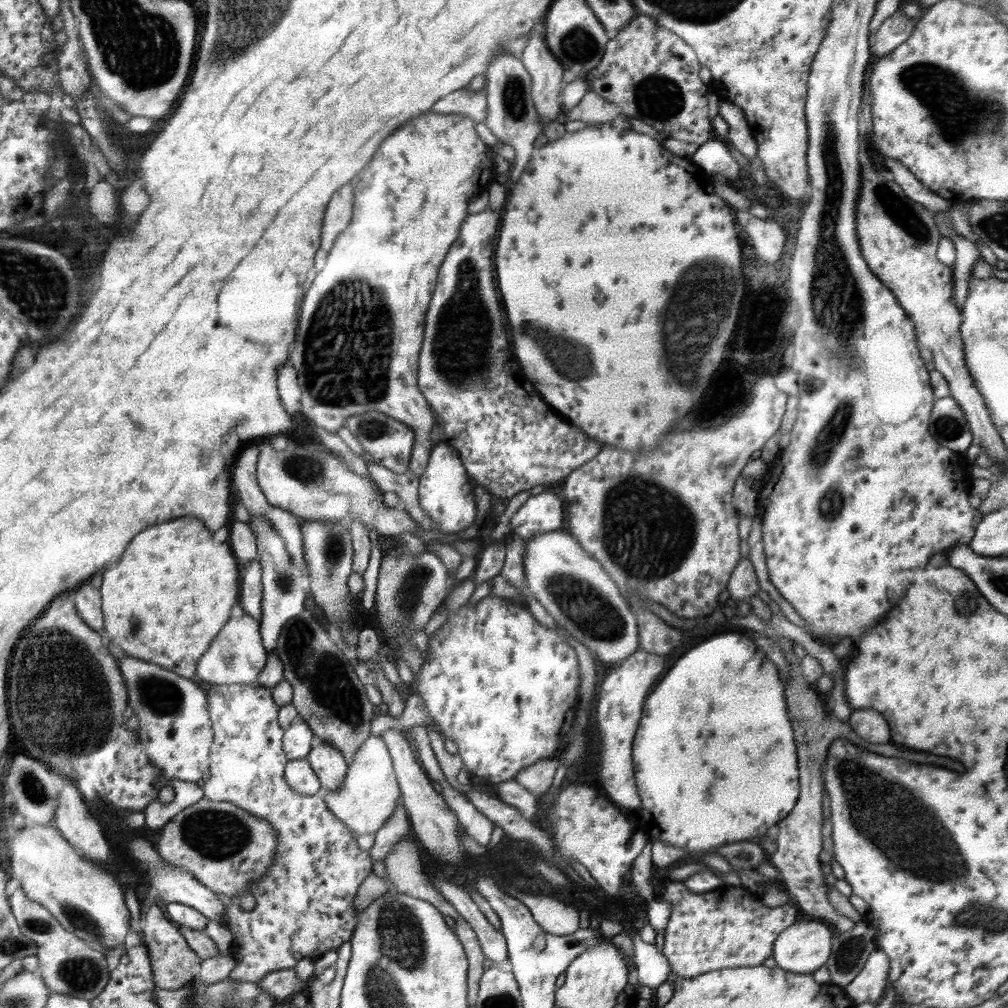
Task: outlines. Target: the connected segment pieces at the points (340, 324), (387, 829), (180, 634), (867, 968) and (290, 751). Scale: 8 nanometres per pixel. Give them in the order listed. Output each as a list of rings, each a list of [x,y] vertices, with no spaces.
[[[430,110],[409,120],[406,124],[402,124],[398,130],[395,130],[380,144],[379,149],[370,160],[370,164],[367,164],[368,170],[362,172],[360,182],[354,186],[353,215],[350,226],[340,233],[334,248],[328,252],[328,262],[318,272],[318,276],[314,278],[310,290],[306,292],[306,296],[302,300],[302,308],[300,308],[298,332],[296,332],[296,342],[294,342],[294,350],[290,352],[290,358],[292,358],[292,365],[297,373],[297,383],[301,388],[301,403],[307,416],[314,420],[316,426],[335,434],[336,430],[342,427],[345,419],[370,412],[371,410],[382,412],[386,416],[409,426],[416,432],[409,469],[419,477],[426,470],[433,450],[432,442],[430,442],[430,436],[428,435],[434,428],[435,417],[431,406],[427,403],[425,396],[420,392],[417,385],[418,352],[420,352],[420,346],[422,346],[423,342],[424,314],[428,310],[428,304],[430,304],[430,298],[432,298],[432,290],[436,286],[436,276],[442,260],[444,260],[450,246],[454,244],[454,240],[459,237],[460,226],[462,226],[466,216],[469,215],[468,205],[471,198],[482,191],[486,191],[490,183],[493,182],[493,176],[496,174],[493,158],[492,149],[487,144],[484,144],[484,141],[478,136],[475,129],[475,121],[469,116],[463,114],[436,114]]]
[[[403,802],[396,806],[396,810],[392,812],[392,816],[384,822],[384,826],[376,832],[373,848],[368,851],[368,856],[372,860],[372,866],[377,861],[386,860],[390,856],[390,852],[394,850],[394,846],[404,837],[408,837],[412,834],[411,825],[406,816]]]
[[[190,515],[152,525],[134,536],[116,568],[102,574],[99,591],[102,594],[101,611],[104,612],[103,627],[112,642],[128,657],[160,664],[180,676],[195,679],[200,656],[230,618],[232,606],[238,602],[240,594],[238,560],[234,558],[232,547],[229,541],[214,542],[212,534],[201,520]]]
[[[878,948],[870,953],[858,976],[844,988],[845,993],[855,1005],[863,1002],[879,1004],[886,990],[886,984],[889,984],[888,971],[889,960],[885,952]]]
[[[296,717],[283,734],[283,749],[287,759],[306,759],[315,741],[310,727],[300,717]]]

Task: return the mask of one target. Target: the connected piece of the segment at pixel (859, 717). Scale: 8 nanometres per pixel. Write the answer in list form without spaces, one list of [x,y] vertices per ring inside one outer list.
[[[870,708],[852,709],[847,722],[851,725],[851,729],[865,742],[871,742],[874,745],[884,744],[890,740],[888,724],[880,712],[874,712]]]

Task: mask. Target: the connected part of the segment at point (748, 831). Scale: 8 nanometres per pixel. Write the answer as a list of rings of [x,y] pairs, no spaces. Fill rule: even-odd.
[[[722,630],[722,634],[696,644],[684,656],[680,656],[674,662],[674,666],[657,681],[644,701],[642,718],[639,720],[632,745],[636,788],[638,788],[638,794],[642,800],[642,810],[638,812],[638,816],[642,818],[642,824],[648,826],[644,832],[652,844],[656,840],[660,840],[660,842],[678,846],[688,852],[710,850],[710,848],[724,846],[730,842],[740,842],[740,840],[748,840],[754,836],[762,836],[762,834],[766,834],[768,828],[788,816],[792,811],[792,806],[796,804],[796,798],[798,798],[798,758],[796,758],[792,724],[790,724],[790,718],[786,712],[786,698],[784,698],[782,684],[784,682],[779,677],[776,665],[748,635],[742,635],[741,632],[734,630]]]

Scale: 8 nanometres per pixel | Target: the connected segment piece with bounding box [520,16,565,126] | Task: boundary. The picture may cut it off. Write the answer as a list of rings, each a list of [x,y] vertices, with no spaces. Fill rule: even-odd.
[[[544,16],[540,24],[531,30],[527,45],[523,50],[521,61],[531,76],[531,97],[534,100],[534,107],[541,118],[544,126],[550,124],[554,120],[561,120],[564,111],[561,102],[558,102],[559,94],[564,87],[563,76],[565,68],[558,62],[558,59],[550,52],[548,48],[544,26]]]

